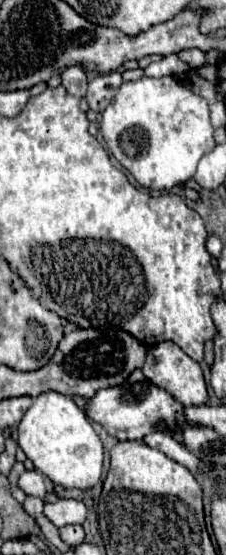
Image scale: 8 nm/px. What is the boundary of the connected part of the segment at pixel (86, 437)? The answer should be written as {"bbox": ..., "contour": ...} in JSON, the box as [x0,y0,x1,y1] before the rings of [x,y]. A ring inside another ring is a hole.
{"bbox":[18,391,104,491],"contour":[[[58,391],[40,393],[18,425],[18,445],[38,471],[66,489],[88,491],[100,483],[104,449],[98,433],[92,429],[86,413],[76,407],[72,397]]]}

